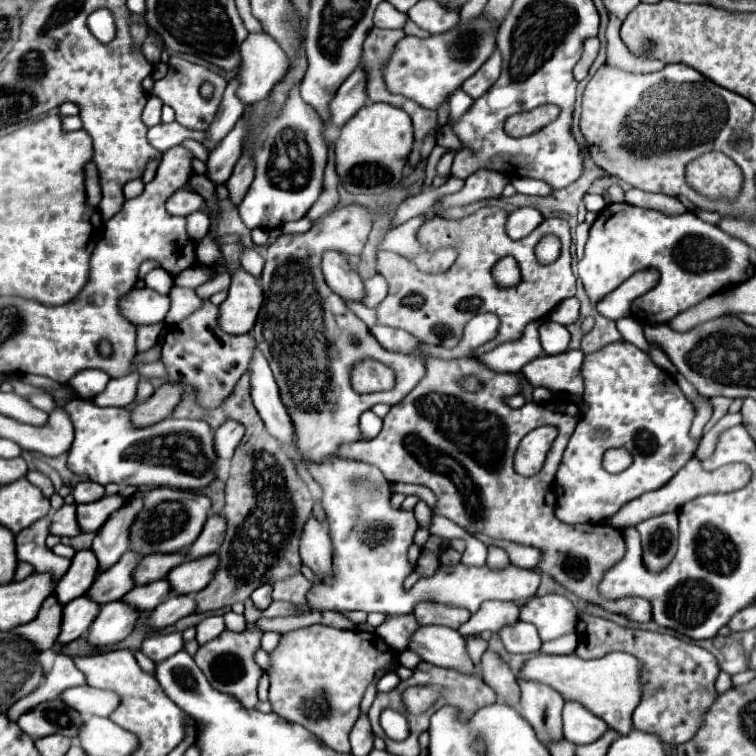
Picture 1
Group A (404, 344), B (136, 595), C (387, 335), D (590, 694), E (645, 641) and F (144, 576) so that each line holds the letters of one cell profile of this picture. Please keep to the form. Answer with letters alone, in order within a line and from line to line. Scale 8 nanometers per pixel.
A C
B
D
E
F

